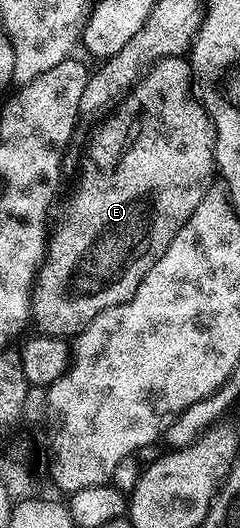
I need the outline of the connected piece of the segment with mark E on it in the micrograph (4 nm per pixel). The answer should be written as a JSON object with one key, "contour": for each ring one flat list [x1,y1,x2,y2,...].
{"contour":[[180,56,167,57,158,60,145,76,134,85,131,91,116,105,113,117,106,122,98,132,97,141,93,144,93,150,89,154,89,161,85,164,85,170,81,174,81,185,73,196,73,220,81,228,61,228,57,237,50,239,47,244,47,255,37,269,37,278,33,282,33,295,31,297,31,320,38,324,40,331,46,336,60,336,62,338,76,337,77,333,90,324,100,312,111,306,119,306,127,302,135,294,137,287,147,278,147,270,163,258,167,246,171,246,171,238,179,234,181,227,195,214,195,206,203,202,203,198,211,191,215,184,215,161,213,159,213,130,209,122,209,116,205,109,198,103,193,95,191,83,191,69]]}

